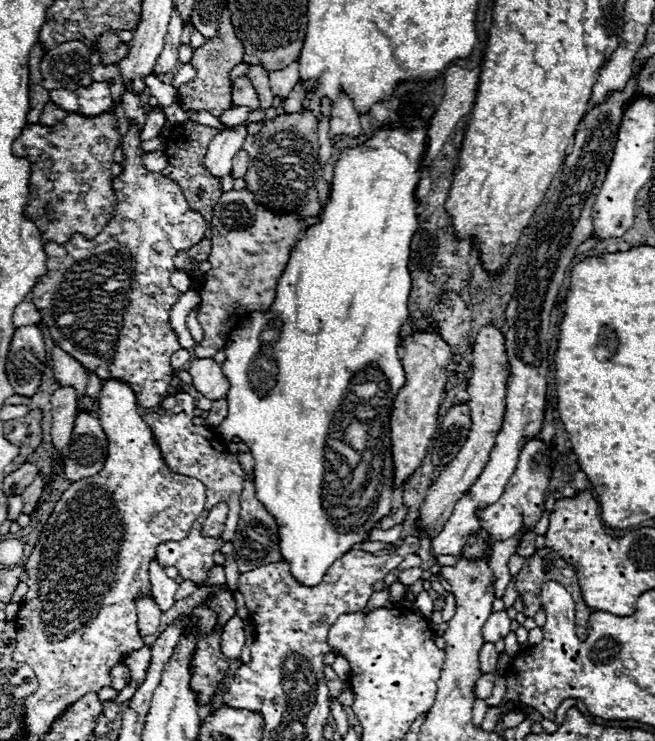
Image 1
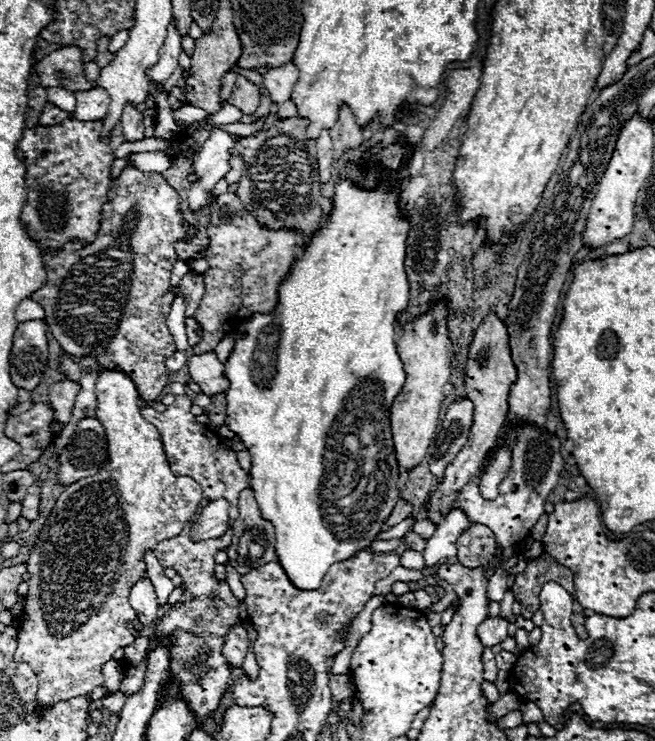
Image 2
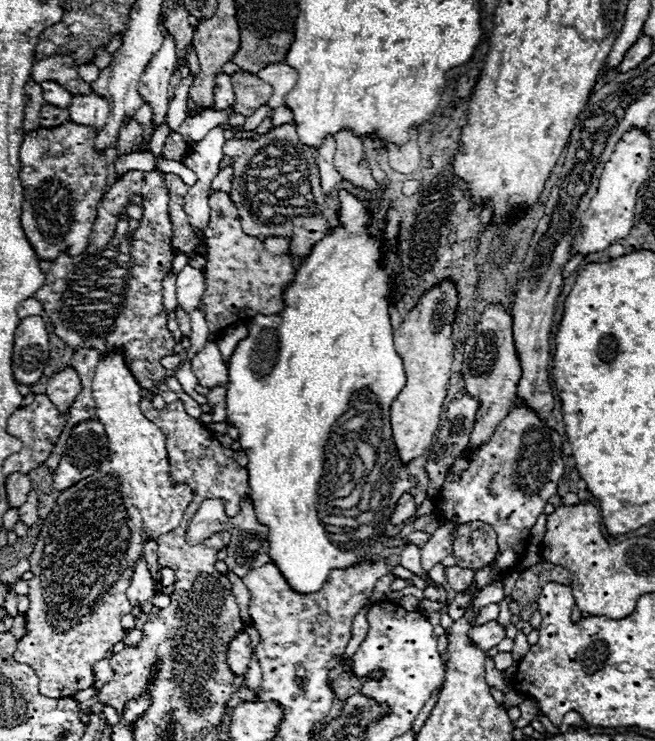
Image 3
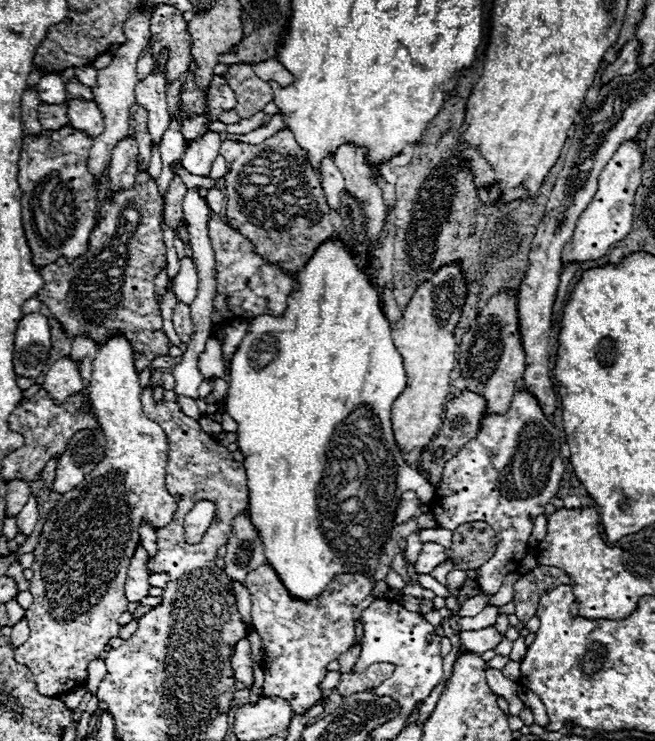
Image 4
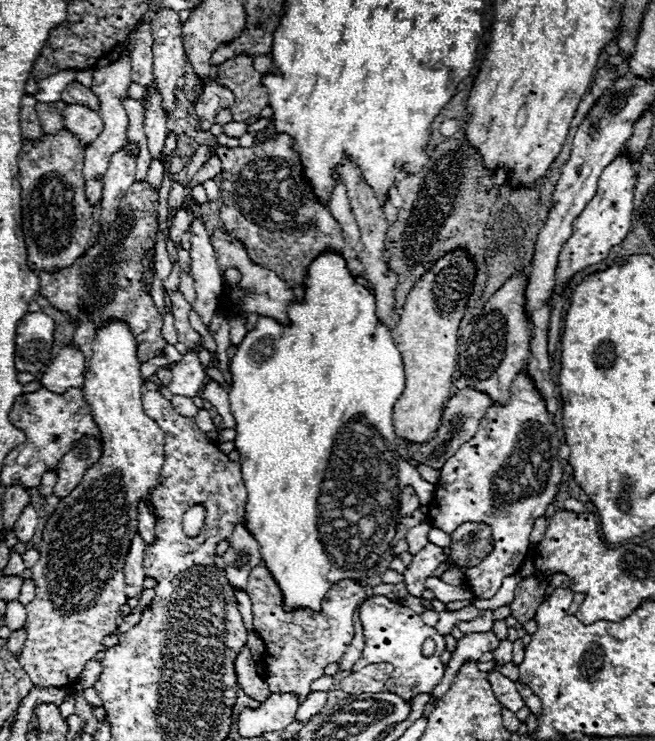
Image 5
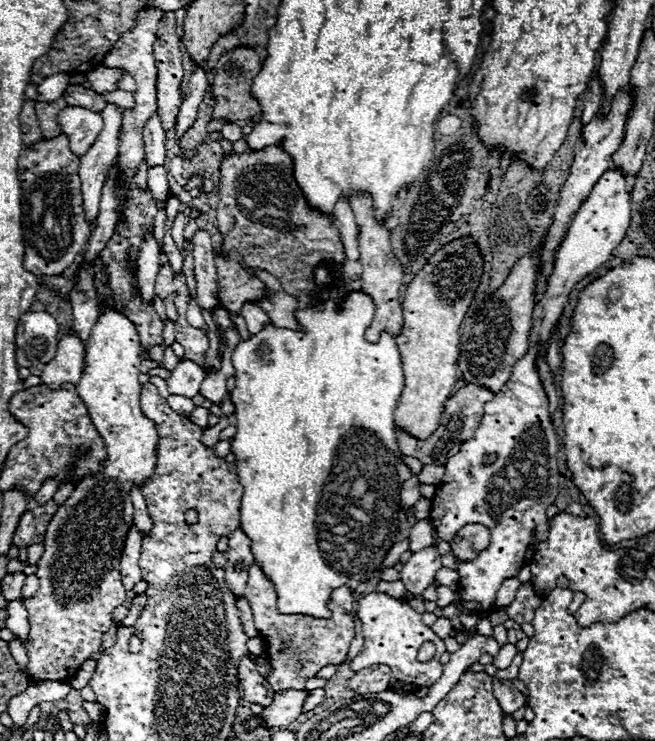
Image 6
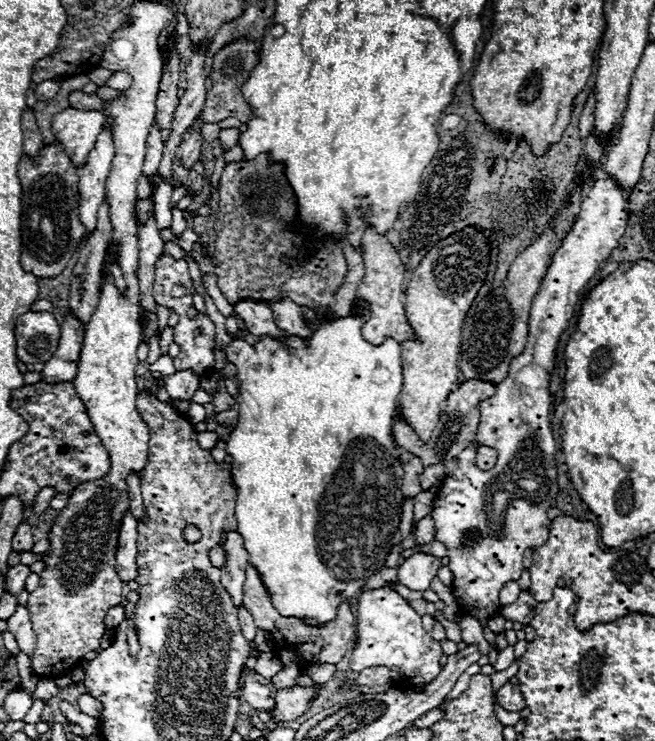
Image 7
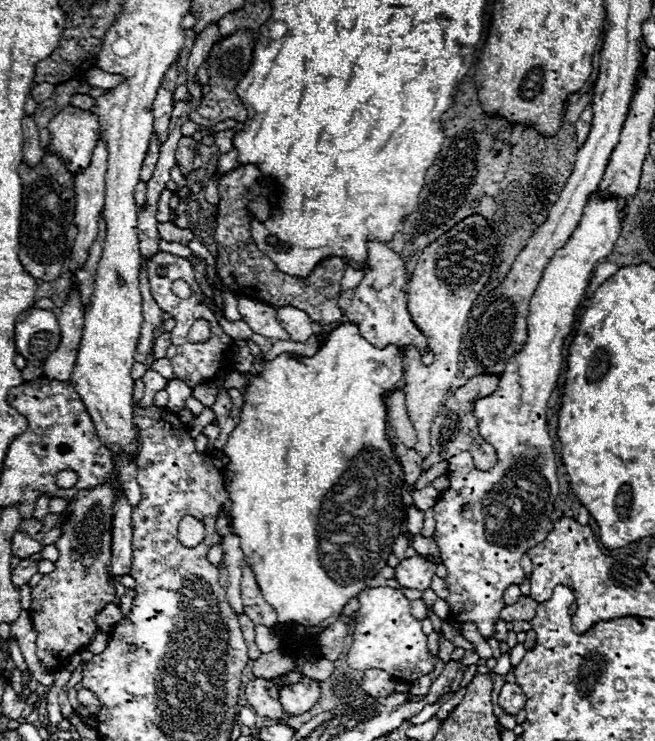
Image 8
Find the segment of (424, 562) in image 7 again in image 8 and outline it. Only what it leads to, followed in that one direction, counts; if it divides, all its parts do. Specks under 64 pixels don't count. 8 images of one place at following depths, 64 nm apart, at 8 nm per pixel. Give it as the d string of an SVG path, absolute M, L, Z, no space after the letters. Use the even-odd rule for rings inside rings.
M416 554L412 558L404 558L394 570L396 570L396 582L400 582L402 586L406 588L412 588L412 590L426 590L430 588L430 582L432 582L432 576L436 574L436 566L440 562L430 562L426 560L424 556Z

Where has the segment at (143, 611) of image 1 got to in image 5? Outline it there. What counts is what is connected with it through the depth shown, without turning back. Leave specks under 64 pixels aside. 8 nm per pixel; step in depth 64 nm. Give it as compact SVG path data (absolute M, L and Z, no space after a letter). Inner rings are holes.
M136 536L132 540L132 546L130 546L130 552L128 552L128 558L124 562L124 578L126 578L126 596L128 598L140 598L142 592L144 592L144 580L146 580L146 574L144 574L144 542L140 536Z

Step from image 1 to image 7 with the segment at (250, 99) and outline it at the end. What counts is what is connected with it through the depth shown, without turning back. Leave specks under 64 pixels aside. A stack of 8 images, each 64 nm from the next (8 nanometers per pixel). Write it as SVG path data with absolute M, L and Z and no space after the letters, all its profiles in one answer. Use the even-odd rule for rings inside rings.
M236 40L228 46L224 46L212 62L212 72L210 72L210 82L212 88L208 90L206 96L206 104L202 108L202 120L204 122L220 122L224 118L238 118L240 122L248 122L252 118L252 106L244 100L242 96L242 86L246 84L250 72L258 66L258 44L250 42L250 40Z

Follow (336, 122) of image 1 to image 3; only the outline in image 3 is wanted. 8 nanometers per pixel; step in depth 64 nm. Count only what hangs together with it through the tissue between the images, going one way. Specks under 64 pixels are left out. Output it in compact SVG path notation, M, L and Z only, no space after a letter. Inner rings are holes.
M340 130L338 134L334 134L334 140L336 140L334 166L342 174L342 178L366 190L378 192L378 184L370 176L370 170L362 160L362 152L364 152L362 138L358 138L352 130Z

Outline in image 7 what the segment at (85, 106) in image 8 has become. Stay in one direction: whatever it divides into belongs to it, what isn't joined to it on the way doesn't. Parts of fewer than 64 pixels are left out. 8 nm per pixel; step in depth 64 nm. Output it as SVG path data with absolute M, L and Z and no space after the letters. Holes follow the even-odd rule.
M84 90L72 92L68 100L70 100L70 106L78 110L102 110L104 108L104 100L98 94L86 94Z

